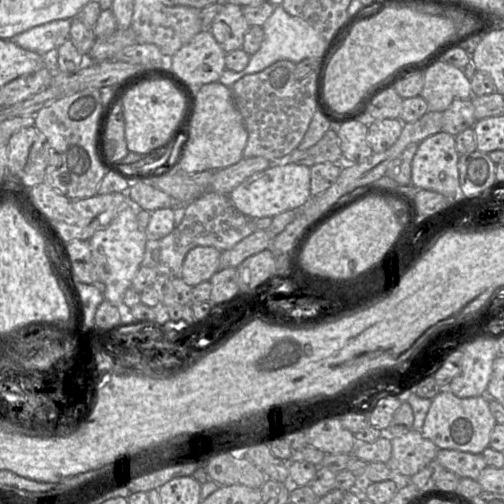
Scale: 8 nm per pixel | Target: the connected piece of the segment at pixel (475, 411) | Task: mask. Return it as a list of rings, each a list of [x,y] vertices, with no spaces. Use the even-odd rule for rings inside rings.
[[[448,389],[431,400],[431,405],[424,420],[421,434],[432,441],[438,449],[452,449],[473,454],[481,454],[489,447],[490,436],[496,420],[489,409],[487,395],[460,398]]]

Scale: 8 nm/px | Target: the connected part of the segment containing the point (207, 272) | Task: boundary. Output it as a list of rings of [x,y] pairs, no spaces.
[[[196,246],[183,261],[180,277],[191,287],[209,281],[219,270],[221,251],[210,246]]]

